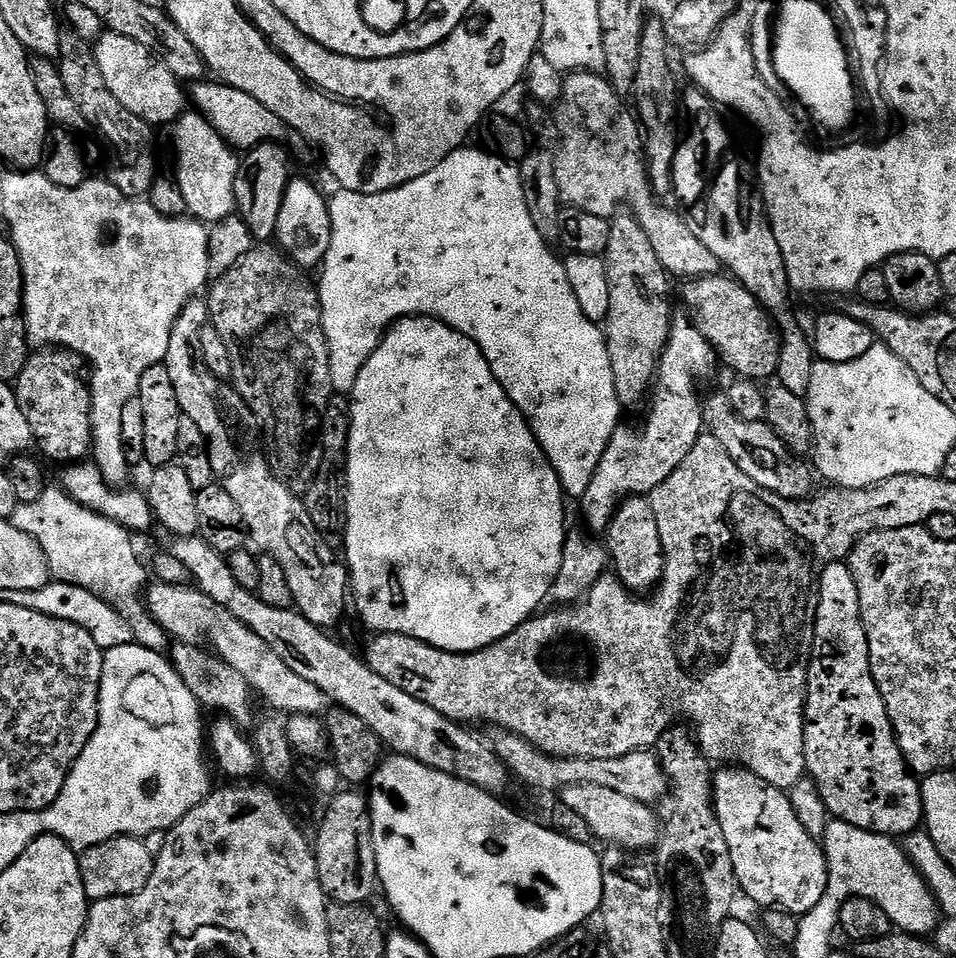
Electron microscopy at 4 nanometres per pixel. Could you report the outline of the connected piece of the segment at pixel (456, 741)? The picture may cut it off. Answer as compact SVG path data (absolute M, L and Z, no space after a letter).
M199 535L176 538L171 542L173 543L170 545L172 556L178 558L178 562L182 562L182 566L186 566L189 577L195 581L200 591L210 598L214 598L214 602L218 602L218 606L230 610L230 614L234 614L234 618L238 618L238 622L242 622L250 630L254 630L254 634L258 634L258 638L262 638L262 642L266 642L266 646L270 646L270 650L274 650L274 654L278 654L278 658L282 658L282 662L286 662L286 666L290 666L290 670L294 670L294 674L306 678L306 682L314 682L314 686L318 686L318 690L322 690L322 694L326 694L333 705L345 708L346 711L362 718L362 722L366 722L366 726L370 726L370 730L374 730L374 734L380 739L380 743L385 749L392 748L388 750L395 755L414 758L418 762L422 762L422 766L430 766L442 774L450 774L470 786L478 786L482 790L486 790L492 796L507 797L508 780L510 781L507 766L498 759L496 753L485 741L483 744L468 729L471 727L454 721L449 716L438 714L438 710L434 710L434 706L426 706L426 702L418 702L418 698L414 698L414 694L406 694L406 690L398 690L398 686L386 682L386 678L382 678L382 674L374 674L374 670L367 662L361 657L359 660L346 645L339 644L325 629L314 626L314 622L307 620L301 612L296 611L295 607L270 606L266 602L262 602L257 593L247 592L245 588L238 586L234 574L230 574L230 566L225 553L211 548Z

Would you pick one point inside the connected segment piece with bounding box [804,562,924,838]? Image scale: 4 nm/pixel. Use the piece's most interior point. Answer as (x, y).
(853, 757)

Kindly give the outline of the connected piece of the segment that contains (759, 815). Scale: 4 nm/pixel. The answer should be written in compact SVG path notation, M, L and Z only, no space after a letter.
M724 766L712 778L712 803L716 806L716 817L726 836L736 882L743 895L745 892L754 903L761 904L761 909L781 908L783 912L793 912L798 918L822 902L822 894L826 894L828 885L828 859L824 856L821 841L806 834L802 822L798 822L785 789L770 786L770 782L744 768Z

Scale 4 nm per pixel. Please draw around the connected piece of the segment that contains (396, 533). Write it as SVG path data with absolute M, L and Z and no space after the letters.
M406 316L396 321L384 339L362 366L350 393L350 423L346 453L346 487L344 501L344 556L350 577L350 596L356 600L356 612L369 628L369 633L393 632L406 634L440 648L444 652L477 652L510 634L522 622L537 615L540 603L549 599L552 584L558 578L564 549L564 488L554 466L546 458L524 415L502 390L498 378L490 370L482 350L432 316Z

